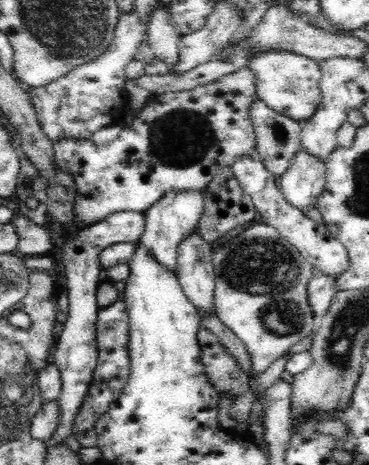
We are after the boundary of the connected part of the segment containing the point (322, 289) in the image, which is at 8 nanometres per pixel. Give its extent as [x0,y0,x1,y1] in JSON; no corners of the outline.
[307,272,337,320]

